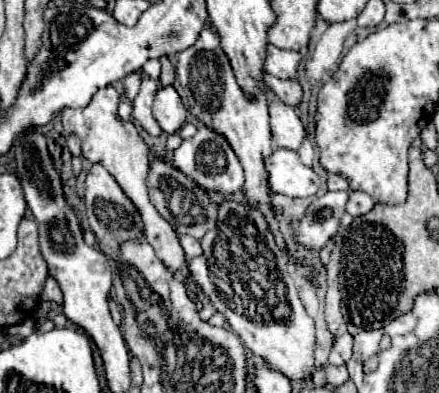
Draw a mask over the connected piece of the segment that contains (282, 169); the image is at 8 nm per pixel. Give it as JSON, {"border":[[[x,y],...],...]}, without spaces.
{"border":[[[276,149],[266,161],[270,189],[288,197],[314,197],[320,191],[318,173],[304,165],[296,151]]]}

